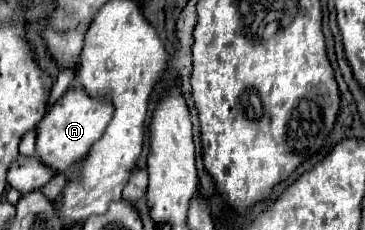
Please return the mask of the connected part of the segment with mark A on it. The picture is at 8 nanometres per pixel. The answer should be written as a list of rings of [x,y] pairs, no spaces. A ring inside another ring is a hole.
[[[70,88],[58,102],[54,102],[36,126],[36,156],[56,172],[64,172],[70,164],[82,160],[88,148],[104,134],[106,124],[112,120],[112,102],[108,96],[90,96],[84,90]]]

